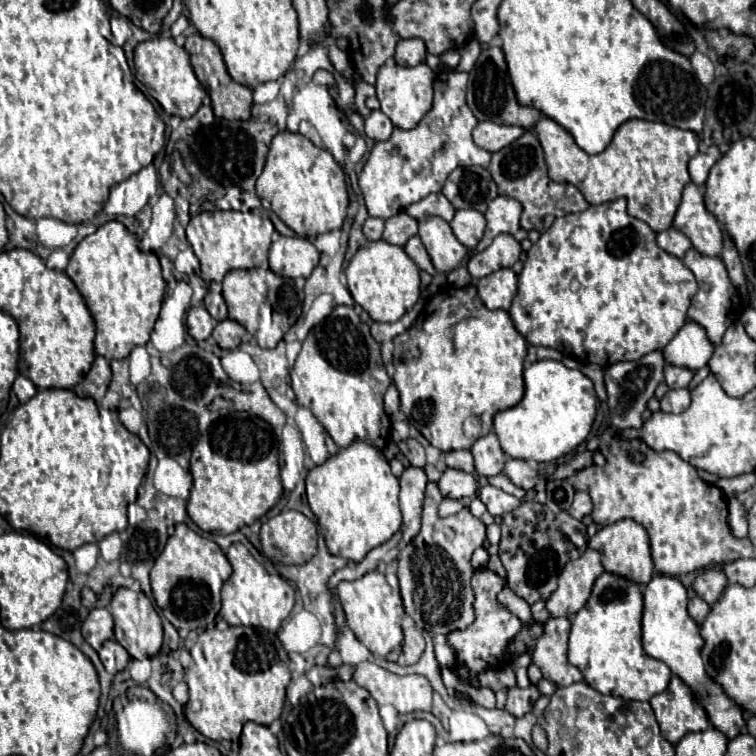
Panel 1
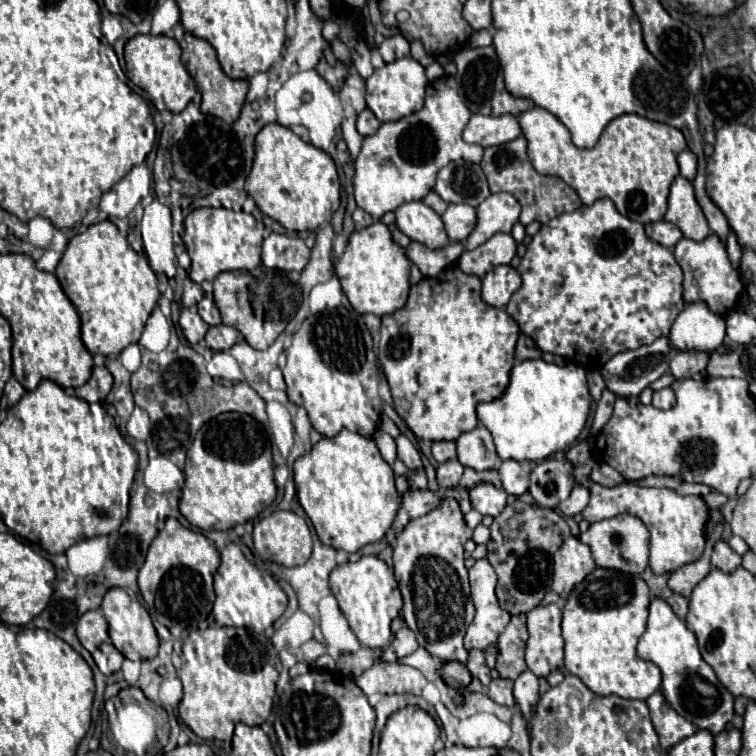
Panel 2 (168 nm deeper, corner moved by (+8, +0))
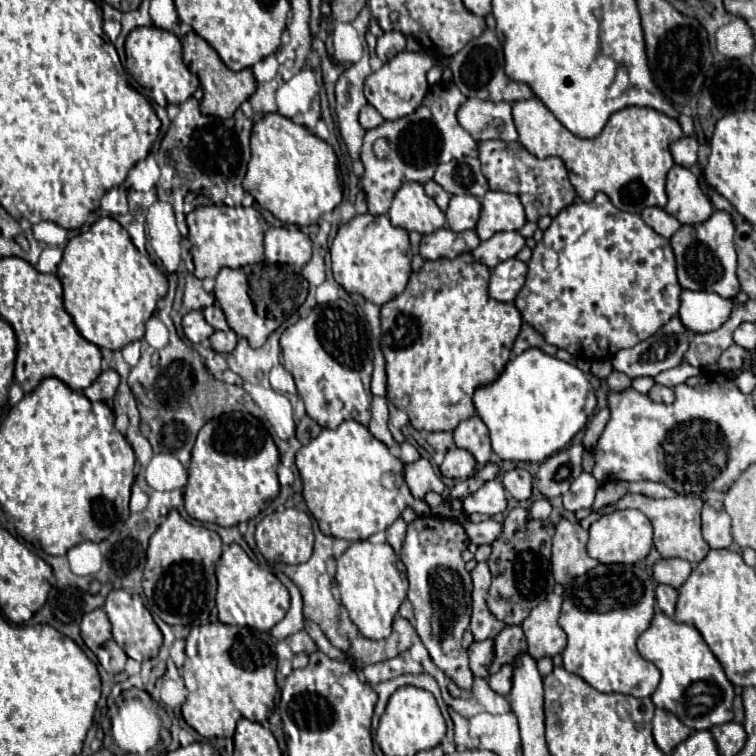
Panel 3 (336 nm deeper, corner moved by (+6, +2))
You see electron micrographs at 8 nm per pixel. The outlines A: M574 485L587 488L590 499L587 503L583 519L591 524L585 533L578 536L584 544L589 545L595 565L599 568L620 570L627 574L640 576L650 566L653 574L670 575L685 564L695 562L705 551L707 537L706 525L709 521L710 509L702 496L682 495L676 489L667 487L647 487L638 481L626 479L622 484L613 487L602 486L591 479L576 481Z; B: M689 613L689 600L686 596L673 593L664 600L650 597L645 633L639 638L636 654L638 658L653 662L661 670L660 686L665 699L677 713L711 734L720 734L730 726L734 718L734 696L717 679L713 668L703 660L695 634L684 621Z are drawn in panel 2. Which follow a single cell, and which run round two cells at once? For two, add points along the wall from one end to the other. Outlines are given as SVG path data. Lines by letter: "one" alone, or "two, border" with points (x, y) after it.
A: two, border (591, 524), (618, 513), (631, 513), (634, 515), (646, 527), (649, 534), (648, 565)
B: two, border (667, 599), (666, 601), (672, 611), (683, 621)

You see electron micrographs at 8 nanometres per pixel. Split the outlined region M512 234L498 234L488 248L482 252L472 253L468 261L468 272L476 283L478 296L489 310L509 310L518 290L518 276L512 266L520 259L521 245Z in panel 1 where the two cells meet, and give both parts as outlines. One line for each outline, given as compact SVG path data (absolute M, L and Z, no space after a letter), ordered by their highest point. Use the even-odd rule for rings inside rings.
M498 234L488 248L472 253L468 261L468 272L473 281L489 276L500 268L512 268L521 256L522 248L519 243L512 234Z
M500 268L476 281L478 296L489 310L509 310L518 290L518 276L512 268Z

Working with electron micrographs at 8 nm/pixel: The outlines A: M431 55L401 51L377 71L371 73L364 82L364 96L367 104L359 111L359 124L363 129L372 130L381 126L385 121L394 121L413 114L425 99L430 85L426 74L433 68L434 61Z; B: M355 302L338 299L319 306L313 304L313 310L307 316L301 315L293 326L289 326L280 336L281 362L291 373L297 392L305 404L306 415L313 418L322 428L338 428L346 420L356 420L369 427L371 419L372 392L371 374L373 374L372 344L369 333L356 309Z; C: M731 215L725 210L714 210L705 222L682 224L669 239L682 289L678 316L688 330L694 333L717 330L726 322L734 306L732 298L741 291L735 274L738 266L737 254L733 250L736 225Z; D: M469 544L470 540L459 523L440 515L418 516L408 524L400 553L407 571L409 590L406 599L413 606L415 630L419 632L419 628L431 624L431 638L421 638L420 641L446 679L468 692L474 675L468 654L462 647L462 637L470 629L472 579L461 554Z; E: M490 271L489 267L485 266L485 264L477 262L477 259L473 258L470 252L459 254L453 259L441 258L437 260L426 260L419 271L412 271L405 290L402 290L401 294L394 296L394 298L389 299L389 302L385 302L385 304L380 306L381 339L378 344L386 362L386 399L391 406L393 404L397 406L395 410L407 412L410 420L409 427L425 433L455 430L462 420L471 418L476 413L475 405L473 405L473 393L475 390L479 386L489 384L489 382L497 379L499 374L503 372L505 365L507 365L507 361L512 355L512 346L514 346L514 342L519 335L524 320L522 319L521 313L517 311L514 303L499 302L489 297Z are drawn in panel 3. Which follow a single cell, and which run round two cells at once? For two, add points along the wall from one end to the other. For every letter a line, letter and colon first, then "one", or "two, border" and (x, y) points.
A: two, border (367, 103), (377, 111), (386, 120)
B: one
C: two, border (682, 289), (713, 291), (722, 297), (731, 299)
D: one
E: one

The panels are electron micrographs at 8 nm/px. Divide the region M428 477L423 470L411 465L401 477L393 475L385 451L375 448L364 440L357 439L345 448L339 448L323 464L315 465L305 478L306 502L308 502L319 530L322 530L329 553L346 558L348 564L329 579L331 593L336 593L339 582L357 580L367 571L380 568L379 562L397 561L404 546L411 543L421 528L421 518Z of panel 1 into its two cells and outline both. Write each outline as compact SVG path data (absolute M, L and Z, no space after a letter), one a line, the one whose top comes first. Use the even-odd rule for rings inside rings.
M357 439L345 448L339 448L323 464L315 465L305 478L306 502L308 502L319 530L322 530L329 553L342 556L347 561L361 562L373 548L390 540L399 531L402 513L399 505L400 482L393 475L385 451Z
M411 465L410 467L404 469L404 472L402 473L401 477L398 477L398 479L400 482L399 505L402 513L402 523L401 527L399 527L399 531L395 532L395 534L391 536L390 540L387 540L387 542L379 545L376 548L373 548L373 550L365 555L365 558L363 558L361 562L348 561L346 566L338 571L335 571L335 575L329 579L328 583L331 593L336 593L336 587L339 582L357 580L357 578L361 578L361 576L367 573L367 571L380 568L381 565L379 565L379 562L381 562L381 560L383 560L383 562L391 562L391 560L393 560L393 562L397 561L398 554L401 553L403 547L411 543L411 540L413 540L414 536L419 533L421 528L423 501L425 497L425 490L428 484L428 477L423 470L415 468L413 465Z

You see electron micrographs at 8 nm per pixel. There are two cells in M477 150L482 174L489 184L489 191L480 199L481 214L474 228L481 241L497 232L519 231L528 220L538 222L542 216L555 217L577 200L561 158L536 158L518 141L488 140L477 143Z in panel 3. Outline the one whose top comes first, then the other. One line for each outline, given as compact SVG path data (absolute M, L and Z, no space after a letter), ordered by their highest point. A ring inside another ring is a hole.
M488 140L477 143L478 159L489 190L516 194L524 206L527 221L538 222L542 216L555 217L577 200L567 167L561 158L536 158L518 141Z
M489 190L480 202L481 214L474 229L481 241L497 232L519 231L527 222L524 206L516 194Z

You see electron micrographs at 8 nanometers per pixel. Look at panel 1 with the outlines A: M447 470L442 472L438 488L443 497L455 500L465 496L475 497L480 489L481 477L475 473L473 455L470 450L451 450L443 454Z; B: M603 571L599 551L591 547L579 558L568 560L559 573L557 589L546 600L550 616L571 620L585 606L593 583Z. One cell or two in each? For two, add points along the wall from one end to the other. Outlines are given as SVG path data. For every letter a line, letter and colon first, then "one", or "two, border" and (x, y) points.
A: two, border (447, 467), (455, 467), (469, 472), (474, 471)
B: one

